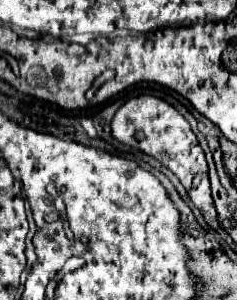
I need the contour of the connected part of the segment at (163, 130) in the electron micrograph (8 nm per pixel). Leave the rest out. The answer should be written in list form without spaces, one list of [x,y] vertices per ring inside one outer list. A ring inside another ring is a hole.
[[[135,96],[115,112],[111,130],[119,142],[139,148],[141,152],[153,156],[163,166],[167,166],[181,180],[183,188],[187,188],[193,204],[213,204],[205,154],[195,134],[191,132],[189,122],[169,102],[157,96]]]

